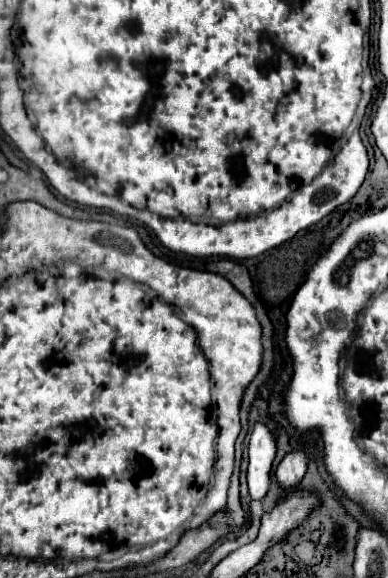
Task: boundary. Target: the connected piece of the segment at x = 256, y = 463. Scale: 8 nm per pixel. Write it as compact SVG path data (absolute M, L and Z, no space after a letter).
M254 423L252 435L250 435L250 463L246 471L246 481L248 481L248 493L252 499L262 499L268 491L270 485L270 469L272 461L276 457L276 443L262 423Z

